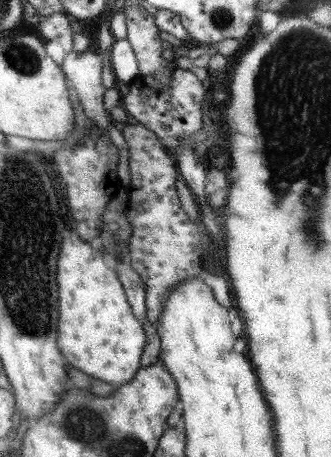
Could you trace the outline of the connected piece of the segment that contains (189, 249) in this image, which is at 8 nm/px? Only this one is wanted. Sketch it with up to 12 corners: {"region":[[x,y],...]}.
{"region":[[139,123],[129,148],[130,265],[157,326],[171,287],[201,275],[203,235],[176,162]]}

